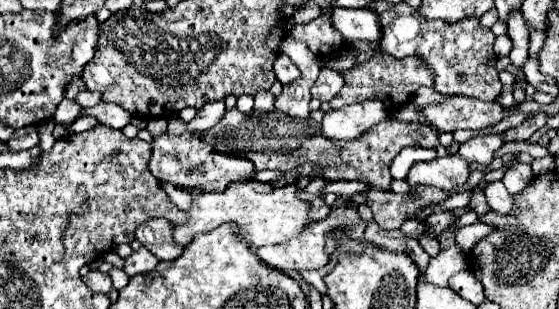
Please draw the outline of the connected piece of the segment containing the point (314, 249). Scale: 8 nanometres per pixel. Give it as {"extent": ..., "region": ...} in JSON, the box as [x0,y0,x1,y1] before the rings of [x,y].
{"extent":[256,210,340,272],"region":[[[340,210],[336,216],[308,224],[300,238],[294,238],[280,246],[262,246],[256,250],[256,254],[262,262],[280,272],[324,268],[328,264],[328,254],[324,250],[326,234],[336,226],[340,226]]]}

